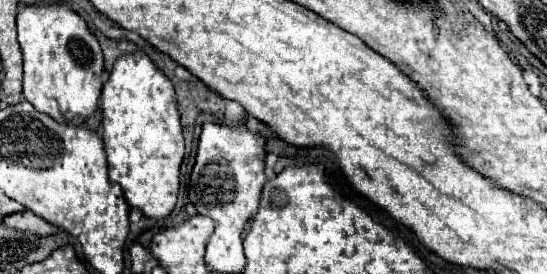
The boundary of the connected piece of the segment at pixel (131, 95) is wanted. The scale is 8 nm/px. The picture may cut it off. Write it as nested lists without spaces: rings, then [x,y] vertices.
[[[142,51],[118,57],[112,67],[110,79],[102,87],[102,139],[108,157],[110,181],[118,183],[130,207],[140,209],[146,217],[166,217],[176,205],[180,185],[180,165],[184,159],[184,137],[176,93],[172,81],[150,61]]]

